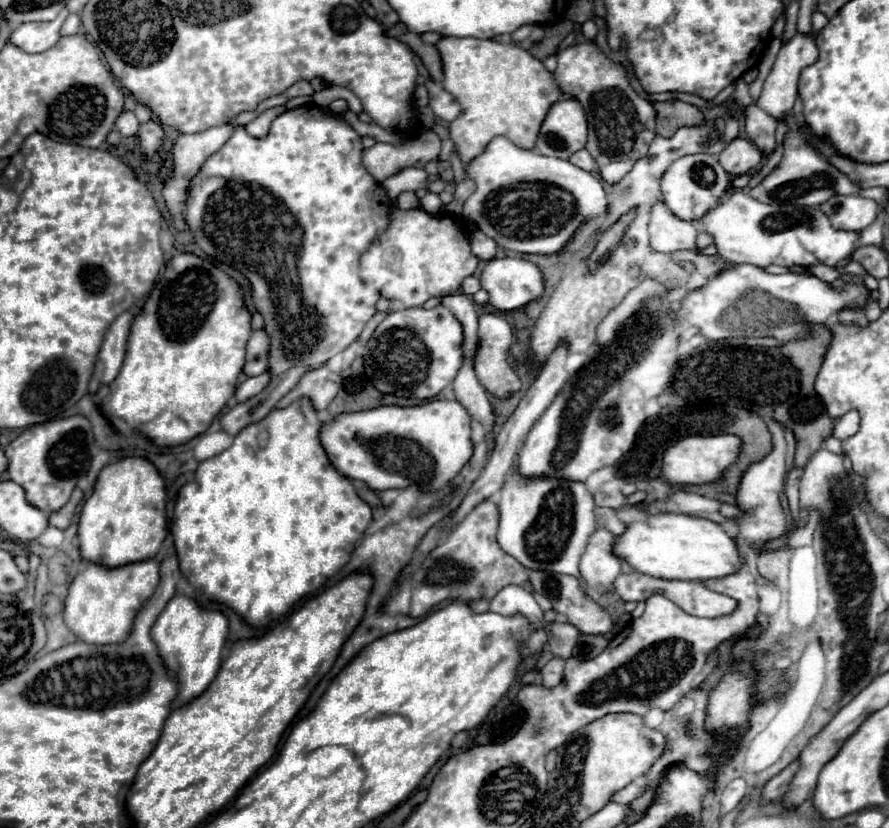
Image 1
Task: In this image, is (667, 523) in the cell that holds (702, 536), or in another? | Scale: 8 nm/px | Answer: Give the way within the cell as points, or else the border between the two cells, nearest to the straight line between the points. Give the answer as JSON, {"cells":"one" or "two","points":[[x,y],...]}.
{"cells":"one","points":[[684,529]]}

